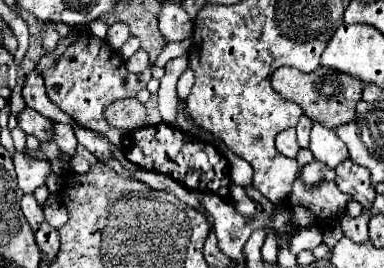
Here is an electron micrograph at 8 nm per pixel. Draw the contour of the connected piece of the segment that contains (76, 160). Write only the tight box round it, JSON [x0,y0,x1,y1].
[70,146,98,174]

